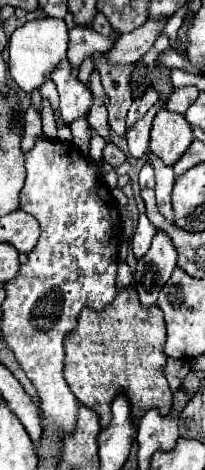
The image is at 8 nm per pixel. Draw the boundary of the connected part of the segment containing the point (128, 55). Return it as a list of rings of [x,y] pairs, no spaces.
[[[158,18],[156,22],[148,20],[138,30],[118,36],[116,46],[110,52],[106,52],[108,60],[114,64],[134,64],[134,62],[142,60],[142,56],[154,46],[156,38],[162,34],[166,22],[168,22],[168,18],[166,20]]]

